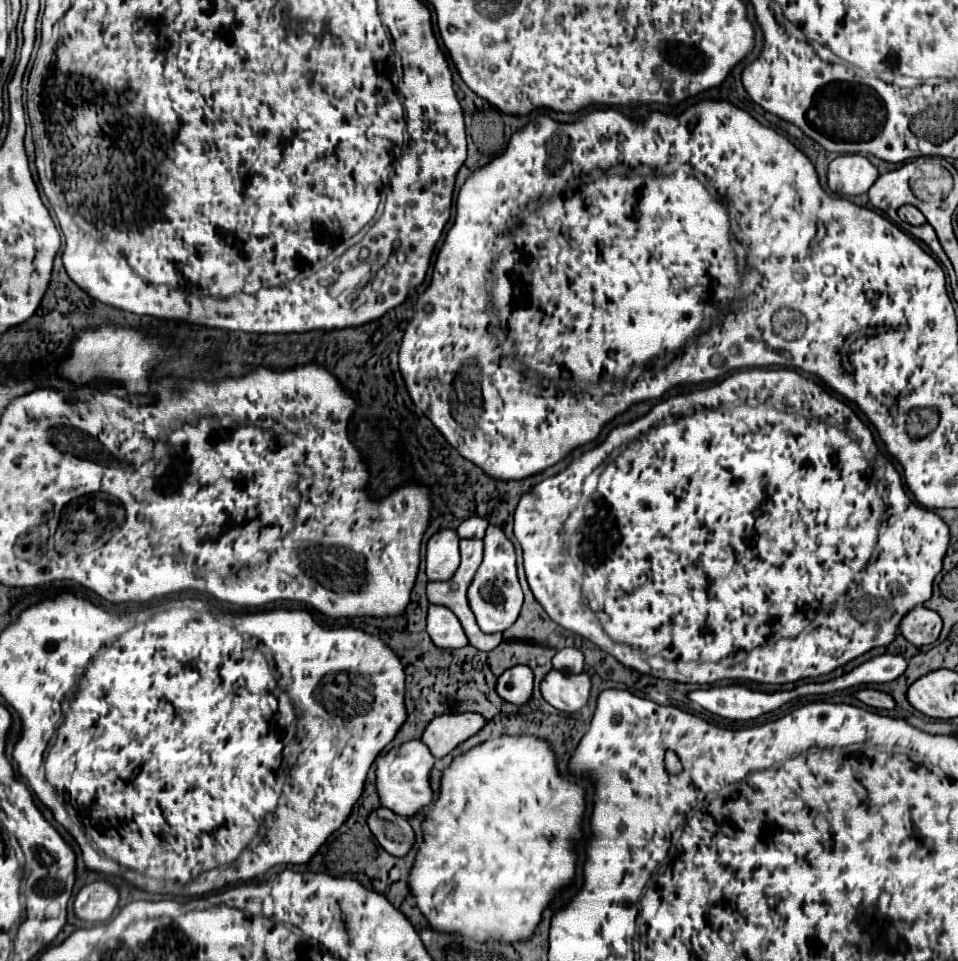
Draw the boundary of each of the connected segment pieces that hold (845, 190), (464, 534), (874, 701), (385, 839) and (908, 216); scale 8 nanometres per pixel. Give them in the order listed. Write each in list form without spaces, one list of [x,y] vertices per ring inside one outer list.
[[[840,155],[828,165],[828,187],[842,197],[866,193],[876,179],[876,167],[862,155]]]
[[[470,517],[470,519],[462,521],[456,531],[458,531],[458,535],[462,539],[482,539],[484,533],[486,533],[486,527],[488,527],[486,519],[482,519],[482,517]]]
[[[862,689],[862,691],[858,691],[858,699],[864,701],[866,705],[870,705],[870,707],[876,707],[876,709],[894,709],[896,707],[892,695],[876,691],[876,689]]]
[[[382,807],[368,817],[368,827],[378,843],[394,857],[404,857],[416,843],[416,835],[406,817]]]
[[[904,205],[904,207],[898,211],[898,215],[900,215],[902,221],[906,221],[906,223],[910,223],[910,225],[924,225],[924,223],[926,223],[926,217],[924,217],[916,207],[912,207],[912,205]]]

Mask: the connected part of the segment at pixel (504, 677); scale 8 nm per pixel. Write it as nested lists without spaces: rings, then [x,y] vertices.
[[[516,665],[506,669],[498,677],[496,693],[514,705],[526,705],[532,699],[532,687],[534,687],[534,675],[532,669],[526,665]]]

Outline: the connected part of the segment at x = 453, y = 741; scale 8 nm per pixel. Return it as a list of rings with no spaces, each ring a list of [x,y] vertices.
[[[458,713],[458,715],[446,715],[436,717],[422,735],[422,741],[428,745],[428,749],[434,753],[434,757],[442,759],[450,751],[454,751],[460,743],[482,731],[486,725],[486,719],[478,713]]]

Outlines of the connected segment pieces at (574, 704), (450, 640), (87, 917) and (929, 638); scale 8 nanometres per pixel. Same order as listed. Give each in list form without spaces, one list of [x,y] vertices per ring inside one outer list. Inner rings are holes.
[[[552,669],[542,685],[542,695],[544,699],[558,711],[564,713],[576,713],[582,707],[586,707],[588,697],[590,697],[590,677],[586,673],[570,675]]]
[[[430,605],[428,607],[428,625],[426,633],[430,635],[432,643],[440,649],[458,649],[468,645],[466,633],[462,633],[462,625],[458,625],[458,619],[450,609]]]
[[[94,881],[80,889],[74,899],[74,915],[86,923],[104,923],[118,903],[118,891],[106,881]]]
[[[918,607],[912,613],[908,613],[902,619],[900,633],[912,643],[912,645],[932,645],[942,631],[942,619],[938,613]]]

